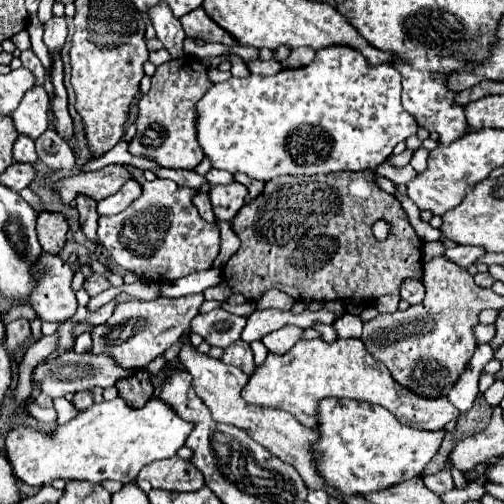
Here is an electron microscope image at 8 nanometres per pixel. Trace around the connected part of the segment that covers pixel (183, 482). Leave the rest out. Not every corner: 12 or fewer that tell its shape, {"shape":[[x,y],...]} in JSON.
{"shape":[[179,456],[155,460],[139,478],[153,488],[193,492],[201,472]]}

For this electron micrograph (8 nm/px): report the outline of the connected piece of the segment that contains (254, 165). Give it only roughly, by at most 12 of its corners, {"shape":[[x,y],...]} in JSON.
{"shape":[[345,46],[197,102],[211,168],[375,170],[417,134]]}

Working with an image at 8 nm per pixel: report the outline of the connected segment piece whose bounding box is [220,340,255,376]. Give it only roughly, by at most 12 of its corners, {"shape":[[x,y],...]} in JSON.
{"shape":[[243,340],[225,348],[220,360],[241,368],[255,370],[251,346]]}

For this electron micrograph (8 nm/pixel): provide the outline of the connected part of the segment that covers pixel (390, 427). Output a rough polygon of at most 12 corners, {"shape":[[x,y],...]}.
{"shape":[[321,400],[317,470],[345,494],[421,476],[447,434]]}

